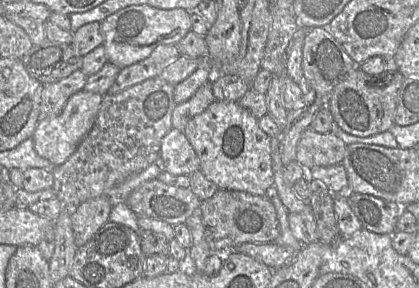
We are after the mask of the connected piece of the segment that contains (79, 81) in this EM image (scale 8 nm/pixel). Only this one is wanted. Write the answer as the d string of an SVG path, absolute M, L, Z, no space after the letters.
M76 70L67 78L51 84L45 84L40 104L39 121L58 116L68 99L84 89L87 76L82 70Z

